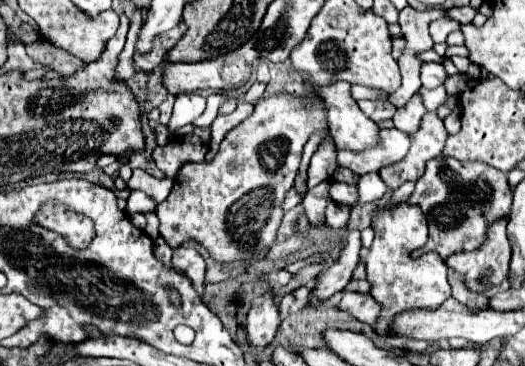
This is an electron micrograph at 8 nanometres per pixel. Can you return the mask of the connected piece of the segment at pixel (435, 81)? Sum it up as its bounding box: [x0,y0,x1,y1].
[421,62,445,88]

